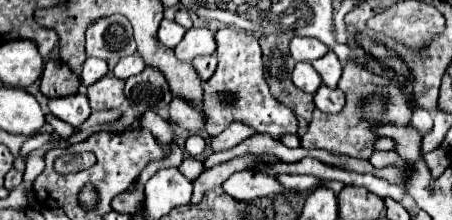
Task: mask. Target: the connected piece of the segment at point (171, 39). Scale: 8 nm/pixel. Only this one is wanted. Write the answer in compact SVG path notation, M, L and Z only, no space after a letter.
M163 20L161 26L159 26L159 40L161 40L161 44L167 46L167 48L175 48L175 46L181 42L183 34L185 34L185 28L179 26L177 22Z

